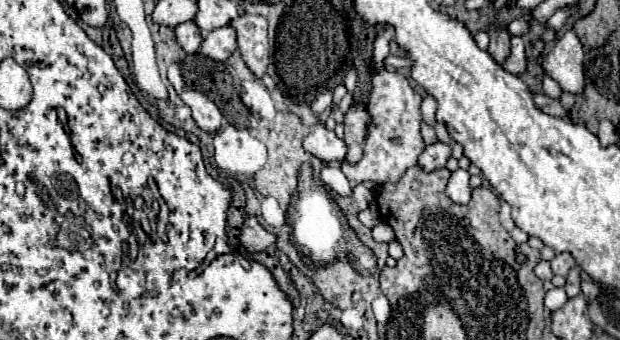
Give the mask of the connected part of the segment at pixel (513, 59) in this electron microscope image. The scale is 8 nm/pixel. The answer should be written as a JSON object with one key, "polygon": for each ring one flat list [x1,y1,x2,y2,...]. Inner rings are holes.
{"polygon":[[512,36,512,52,502,64,504,70,512,74,522,74,526,70,526,56,524,56,524,40,520,36]]}

